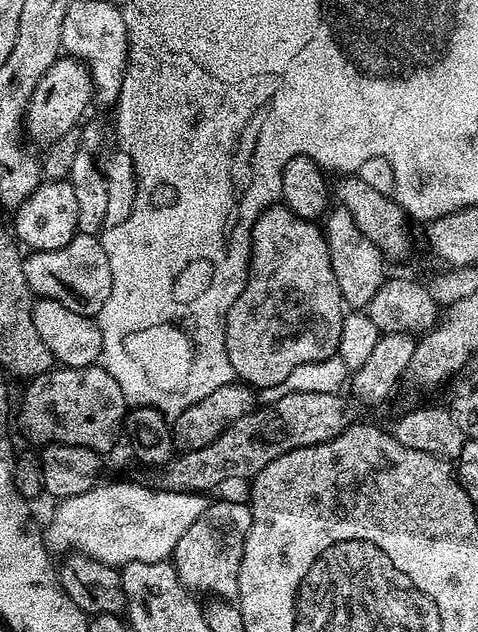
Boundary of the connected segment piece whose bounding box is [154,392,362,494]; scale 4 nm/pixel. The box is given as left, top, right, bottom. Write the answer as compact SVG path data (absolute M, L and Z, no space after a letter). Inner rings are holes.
M292 393L277 401L265 403L265 408L253 407L251 412L247 412L242 418L238 418L226 431L210 446L202 446L202 450L181 451L173 456L167 465L161 467L155 473L155 487L162 492L199 492L208 494L211 488L216 488L219 484L224 484L227 480L251 481L253 476L257 476L261 470L274 458L282 458L290 450L298 450L306 446L321 444L327 440L332 440L335 436L351 428L353 424L361 419L361 405L355 399L347 400L344 394L334 393Z

